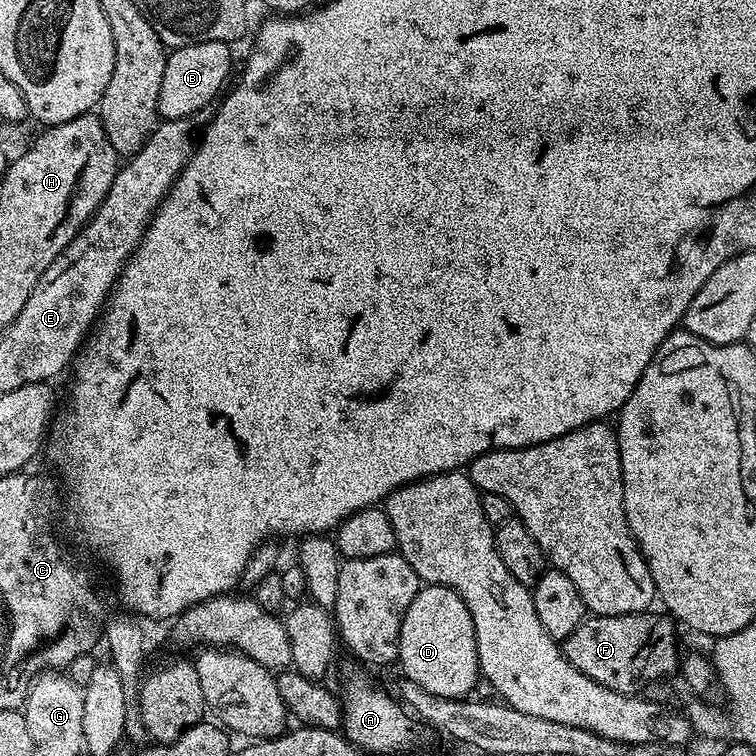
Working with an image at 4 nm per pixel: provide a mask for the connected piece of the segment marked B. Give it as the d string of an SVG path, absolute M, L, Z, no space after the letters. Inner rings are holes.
M198 42L171 49L162 74L162 90L158 90L159 119L186 120L195 117L195 112L202 111L216 95L219 97L225 91L229 83L228 75L232 72L230 49L228 44L222 42Z

